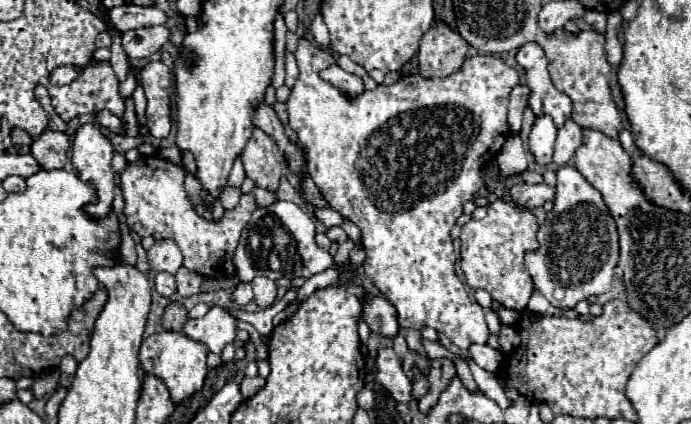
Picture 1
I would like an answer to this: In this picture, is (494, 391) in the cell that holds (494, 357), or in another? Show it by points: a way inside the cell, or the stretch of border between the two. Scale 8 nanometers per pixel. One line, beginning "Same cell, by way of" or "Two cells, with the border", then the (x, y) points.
Two cells, with the border (468, 354), (480, 367), (482, 367), (482, 369), (485, 369), (486, 371), (493, 373), (494, 375), (498, 375)

